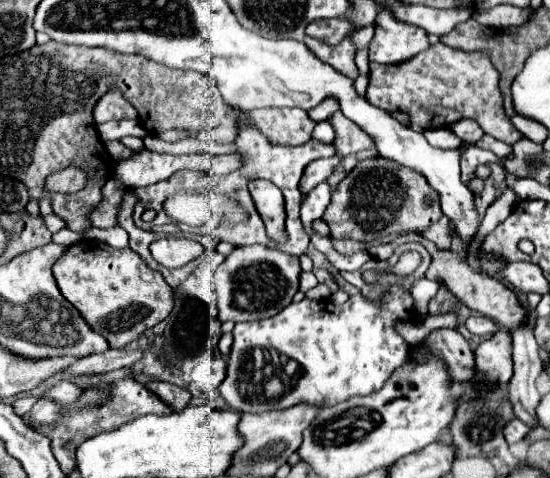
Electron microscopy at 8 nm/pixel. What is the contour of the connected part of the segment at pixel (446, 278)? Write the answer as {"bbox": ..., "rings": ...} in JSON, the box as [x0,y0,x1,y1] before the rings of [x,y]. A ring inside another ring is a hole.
{"bbox":[367,234,527,330],"rings":[[[405,234],[405,236],[399,236],[399,238],[397,238],[395,242],[391,242],[391,244],[373,246],[373,248],[369,248],[367,252],[369,252],[369,256],[375,258],[375,260],[387,260],[387,258],[393,254],[393,250],[395,250],[399,244],[405,244],[405,242],[419,242],[419,244],[423,244],[423,246],[429,250],[433,262],[431,262],[431,266],[429,266],[429,270],[427,270],[427,278],[429,278],[429,280],[435,280],[435,282],[439,282],[439,284],[443,284],[443,286],[445,286],[453,296],[457,296],[459,302],[463,302],[465,306],[469,306],[471,310],[475,310],[475,312],[479,312],[479,314],[483,314],[483,316],[487,316],[487,318],[491,318],[491,320],[503,324],[507,330],[515,330],[515,328],[519,328],[519,326],[525,322],[527,312],[525,312],[525,308],[519,304],[519,300],[515,298],[515,294],[513,294],[509,288],[505,288],[505,286],[503,286],[499,280],[495,280],[495,278],[489,278],[489,276],[485,276],[485,274],[481,274],[481,272],[475,272],[473,268],[469,268],[467,260],[465,260],[463,256],[459,256],[459,254],[453,252],[453,250],[441,250],[441,248],[437,248],[433,242],[429,242],[427,238],[423,238],[421,234]]]}

